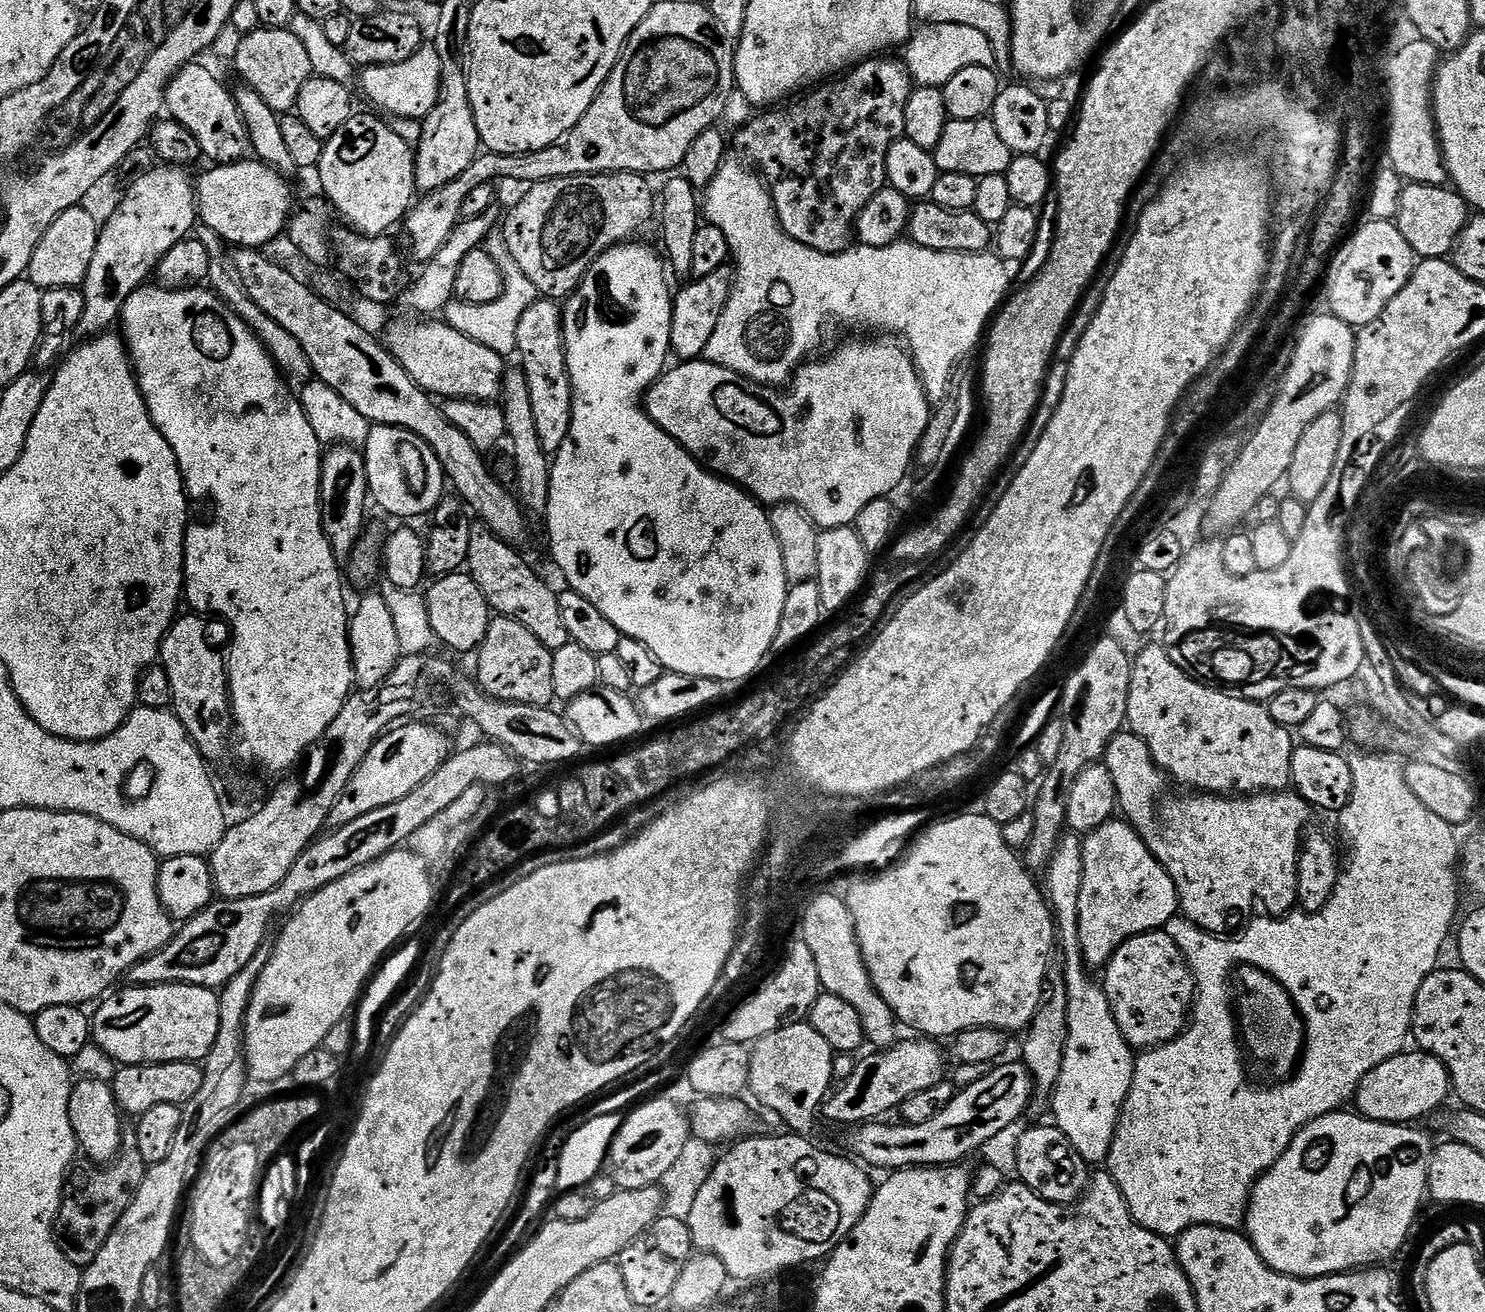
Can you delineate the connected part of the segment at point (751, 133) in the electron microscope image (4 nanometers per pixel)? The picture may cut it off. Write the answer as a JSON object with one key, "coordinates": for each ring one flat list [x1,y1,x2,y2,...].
{"coordinates":[[888,58,865,60,839,78,809,91,809,96,801,95,797,104,761,111,761,116,753,115,747,124,735,129,736,152,767,184,780,227,790,238,819,252,838,254,853,247,854,225,860,211,888,184,886,154,895,140,904,136,906,102,914,81,899,59,884,59]]}

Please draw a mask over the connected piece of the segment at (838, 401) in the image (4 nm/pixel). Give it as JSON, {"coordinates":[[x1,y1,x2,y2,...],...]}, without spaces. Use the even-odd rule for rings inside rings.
{"coordinates":[[868,339,872,340,848,340,841,348,834,349,824,361,813,359,811,362,801,364,793,372,792,379,788,381,783,390,756,384,752,380,740,376,734,370,724,368,721,364,711,364,710,361,703,358,680,362,675,365,677,368,669,367,652,383,652,387,646,393,646,411,660,429,666,434,670,434,670,438,678,441,709,472,714,472,717,476,732,481,733,484,739,484,743,491,754,497,759,503,765,506,791,504,801,509,805,517,820,530,846,528,855,525,858,514,862,514,862,510,867,504,891,497,894,489,906,479,913,467,913,465,911,466,912,455,917,455,920,440,924,437,924,431,928,428,930,419,930,401,924,393,924,383,920,381,911,355,895,339]]}

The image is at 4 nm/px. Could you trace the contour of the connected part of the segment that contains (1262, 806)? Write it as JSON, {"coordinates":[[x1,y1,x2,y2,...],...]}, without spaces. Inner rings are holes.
{"coordinates":[[1121,730,1121,732,1113,738,1110,742,1110,746,1104,752,1102,763,1106,766,1106,770,1110,770,1110,778,1114,778,1116,803,1119,811,1122,813,1123,819,1127,820,1128,823,1135,828,1138,835,1143,838,1146,847,1148,847,1148,849,1154,854,1154,858,1162,865,1162,867,1164,867,1166,874,1170,874,1170,878,1176,887,1176,896,1180,899,1179,911,1182,913,1184,919,1194,922,1202,930,1206,930,1213,934,1232,934,1253,915,1251,912,1255,910,1256,904,1261,904,1261,906,1268,911,1265,913,1272,918,1289,915,1289,913,1297,907,1298,901,1296,899,1296,887,1298,886,1298,878,1296,875,1298,874,1300,842,1305,835,1306,829,1309,827,1309,825,1307,826,1308,819,1314,815,1314,812,1301,796,1296,795,1295,791,1281,790,1279,792,1236,794,1231,798,1224,794,1184,794,1188,796,1163,796,1160,792,1167,790,1169,781,1166,779,1165,773,1161,772,1159,766,1153,762,1152,755,1146,746,1146,742,1142,742,1142,738,1138,738,1131,730]]}

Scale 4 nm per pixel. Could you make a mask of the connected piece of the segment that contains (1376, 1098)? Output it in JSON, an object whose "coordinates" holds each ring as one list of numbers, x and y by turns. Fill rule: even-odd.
{"coordinates":[[1405,1050,1382,1062,1382,1066,1374,1066,1374,1070,1362,1078,1354,1097,1354,1108,1367,1120,1411,1125,1443,1109,1447,1096,1450,1096,1450,1077,1444,1063,1428,1052]]}

